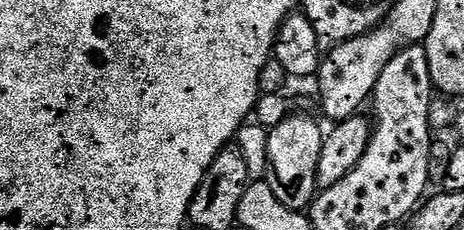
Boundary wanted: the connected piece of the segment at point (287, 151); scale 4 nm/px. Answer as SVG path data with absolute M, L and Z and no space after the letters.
M293 117L282 121L282 125L271 128L268 132L266 157L268 170L266 182L274 189L274 197L286 205L286 209L307 212L312 200L318 194L316 174L318 173L318 157L322 153L325 132L312 119Z

